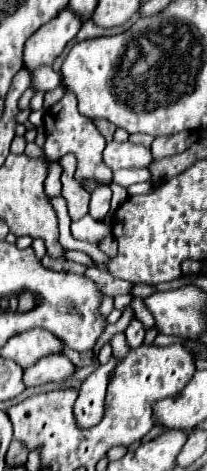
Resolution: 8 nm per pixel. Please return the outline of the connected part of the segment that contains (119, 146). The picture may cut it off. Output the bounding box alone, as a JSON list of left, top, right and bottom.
[104,142,154,170]

